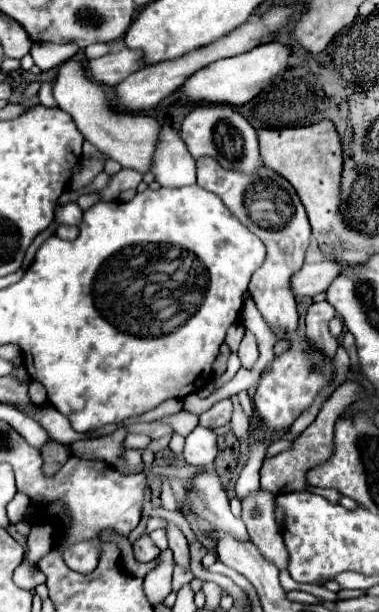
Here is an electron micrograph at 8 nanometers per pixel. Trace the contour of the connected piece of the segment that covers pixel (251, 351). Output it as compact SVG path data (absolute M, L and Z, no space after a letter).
M246 331L244 339L238 347L238 357L242 361L242 367L246 367L246 369L252 369L256 359L258 359L258 343L256 343L256 337L250 331Z

